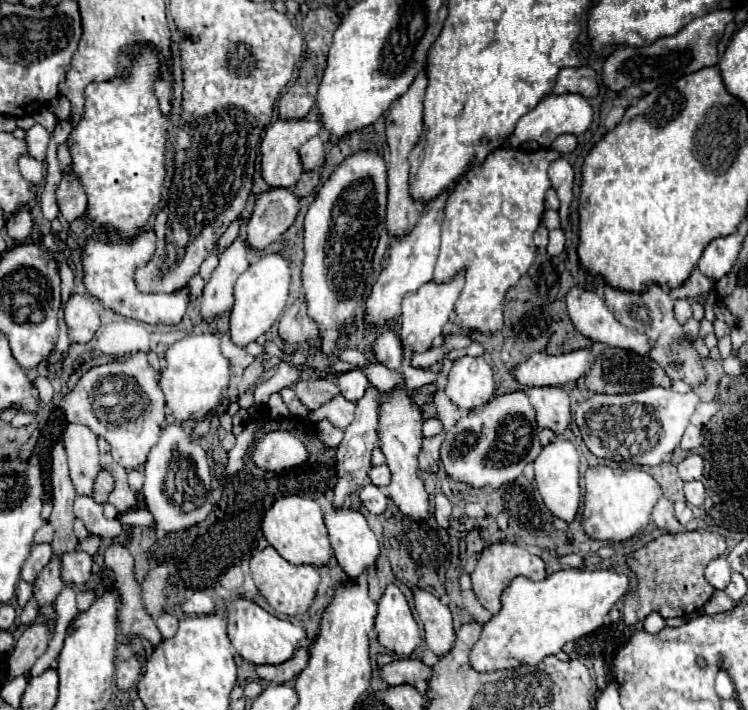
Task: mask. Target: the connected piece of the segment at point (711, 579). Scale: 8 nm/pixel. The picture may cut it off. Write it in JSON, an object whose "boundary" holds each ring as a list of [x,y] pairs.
{"boundary":[[[715,558],[707,568],[705,568],[705,578],[707,582],[717,588],[717,590],[725,590],[727,582],[731,578],[731,568],[727,564],[725,558]]]}

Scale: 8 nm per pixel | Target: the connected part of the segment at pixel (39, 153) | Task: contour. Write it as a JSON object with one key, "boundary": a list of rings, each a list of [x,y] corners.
{"boundary":[[[35,124],[31,130],[27,130],[25,142],[29,146],[29,154],[33,158],[37,158],[39,162],[43,162],[45,150],[47,150],[47,144],[49,144],[49,132],[41,124]]]}

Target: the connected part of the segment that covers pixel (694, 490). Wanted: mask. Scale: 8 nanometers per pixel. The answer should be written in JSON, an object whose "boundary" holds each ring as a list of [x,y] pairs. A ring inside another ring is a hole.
{"boundary":[[[685,482],[685,498],[691,506],[703,506],[705,488],[701,482]]]}

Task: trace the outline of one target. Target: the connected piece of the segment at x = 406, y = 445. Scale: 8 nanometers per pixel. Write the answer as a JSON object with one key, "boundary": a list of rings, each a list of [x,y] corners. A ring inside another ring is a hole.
{"boundary":[[[399,382],[391,392],[379,394],[379,442],[381,452],[387,458],[387,466],[391,470],[391,484],[387,486],[389,496],[397,504],[397,508],[411,516],[413,520],[423,520],[429,516],[429,494],[423,488],[423,482],[417,476],[417,456],[423,446],[423,416],[417,408],[411,390],[405,388],[405,382]]]}

